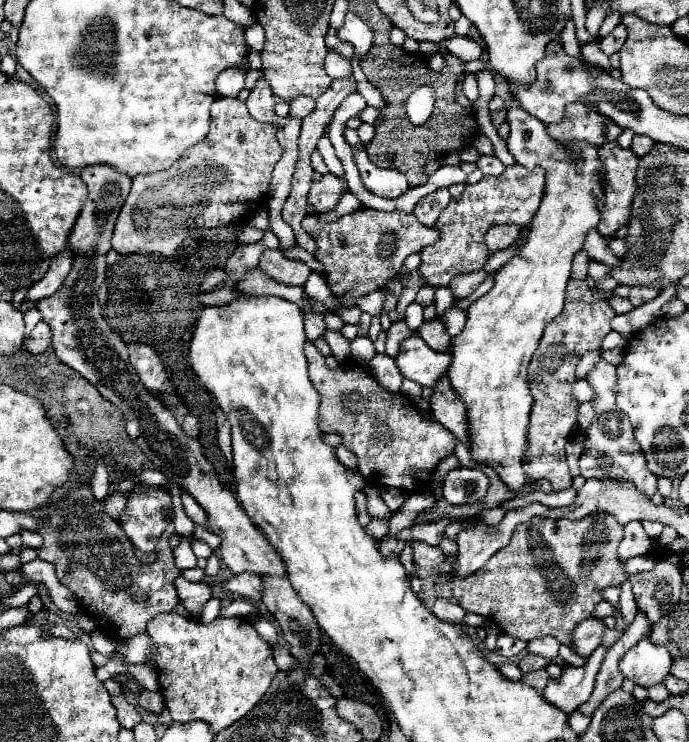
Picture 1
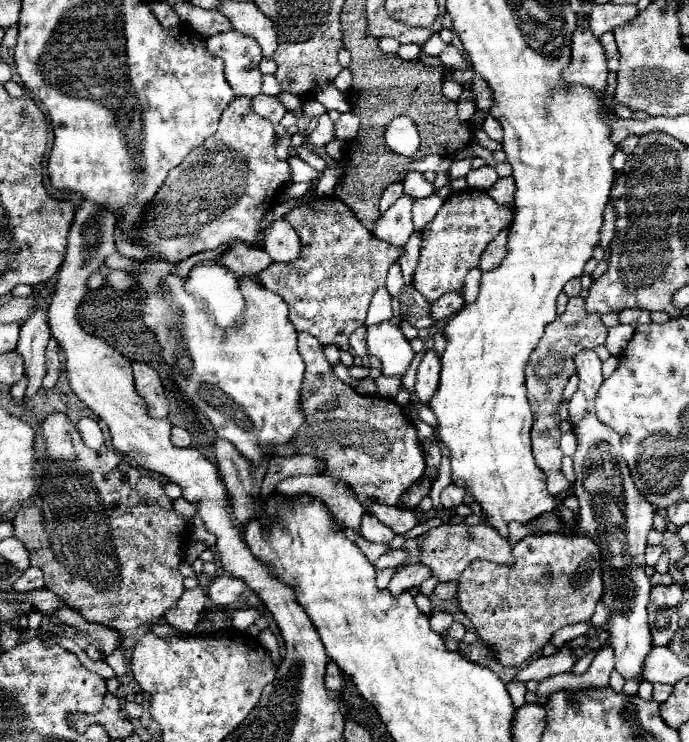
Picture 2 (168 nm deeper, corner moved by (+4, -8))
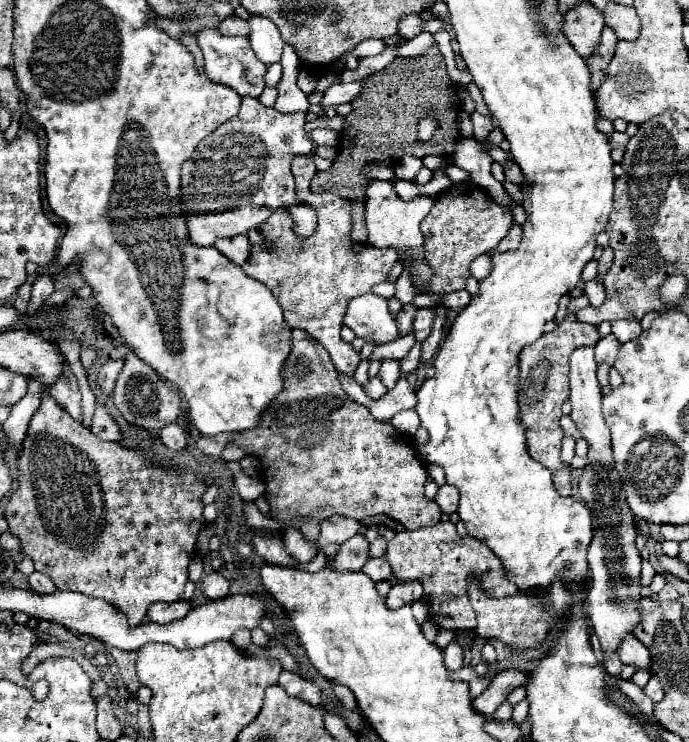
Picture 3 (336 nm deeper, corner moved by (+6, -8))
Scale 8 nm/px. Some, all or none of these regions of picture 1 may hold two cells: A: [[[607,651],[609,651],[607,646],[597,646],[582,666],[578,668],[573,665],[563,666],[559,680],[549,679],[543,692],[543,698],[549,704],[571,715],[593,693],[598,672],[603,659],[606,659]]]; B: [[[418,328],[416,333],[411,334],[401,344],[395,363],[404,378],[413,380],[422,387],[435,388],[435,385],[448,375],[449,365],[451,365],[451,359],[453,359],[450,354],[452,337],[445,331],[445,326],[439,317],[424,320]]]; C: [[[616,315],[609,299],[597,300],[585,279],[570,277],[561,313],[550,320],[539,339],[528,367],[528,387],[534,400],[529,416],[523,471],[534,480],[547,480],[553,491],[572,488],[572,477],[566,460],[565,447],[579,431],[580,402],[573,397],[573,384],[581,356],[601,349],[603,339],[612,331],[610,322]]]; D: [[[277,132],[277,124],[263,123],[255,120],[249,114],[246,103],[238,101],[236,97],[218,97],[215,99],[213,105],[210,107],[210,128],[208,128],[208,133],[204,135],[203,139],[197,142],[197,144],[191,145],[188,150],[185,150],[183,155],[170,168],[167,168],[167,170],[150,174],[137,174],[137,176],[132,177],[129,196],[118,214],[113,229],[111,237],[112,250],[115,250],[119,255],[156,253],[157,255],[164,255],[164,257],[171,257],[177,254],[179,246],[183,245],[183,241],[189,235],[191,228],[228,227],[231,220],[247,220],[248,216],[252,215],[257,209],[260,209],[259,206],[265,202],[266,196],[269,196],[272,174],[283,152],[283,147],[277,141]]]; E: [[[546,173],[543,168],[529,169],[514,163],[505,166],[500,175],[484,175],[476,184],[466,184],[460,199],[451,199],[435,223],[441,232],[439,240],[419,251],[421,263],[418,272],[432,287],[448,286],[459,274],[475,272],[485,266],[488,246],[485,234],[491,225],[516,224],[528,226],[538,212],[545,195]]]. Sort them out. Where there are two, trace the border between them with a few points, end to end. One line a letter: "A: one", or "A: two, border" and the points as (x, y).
A: one
B: two, border (415, 335), (418, 335), (434, 350), (449, 351)
C: one
D: one
E: one

